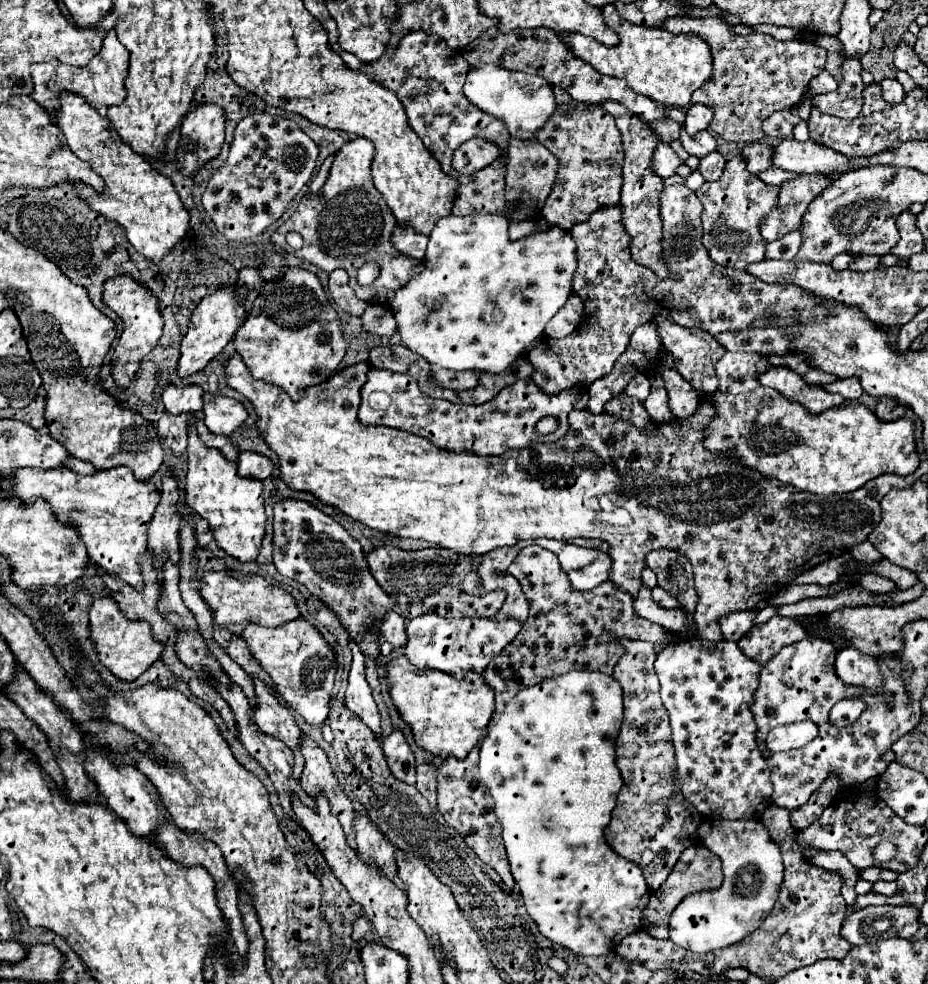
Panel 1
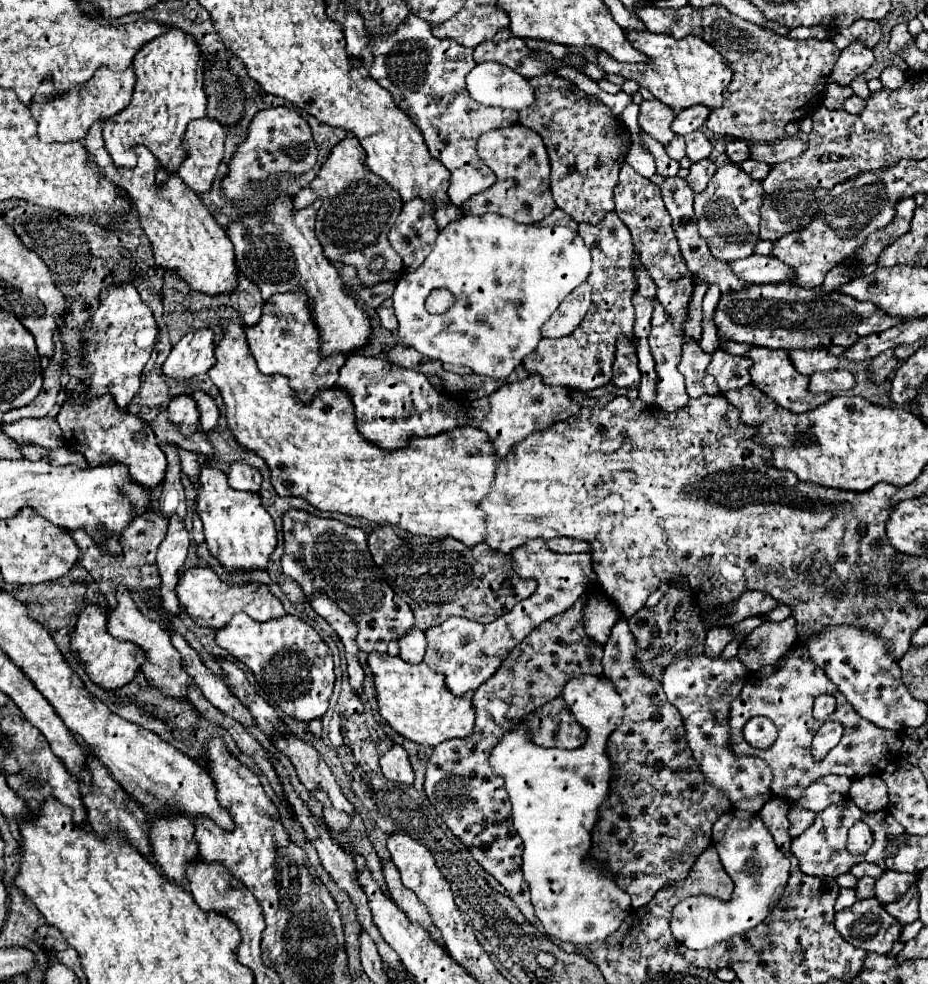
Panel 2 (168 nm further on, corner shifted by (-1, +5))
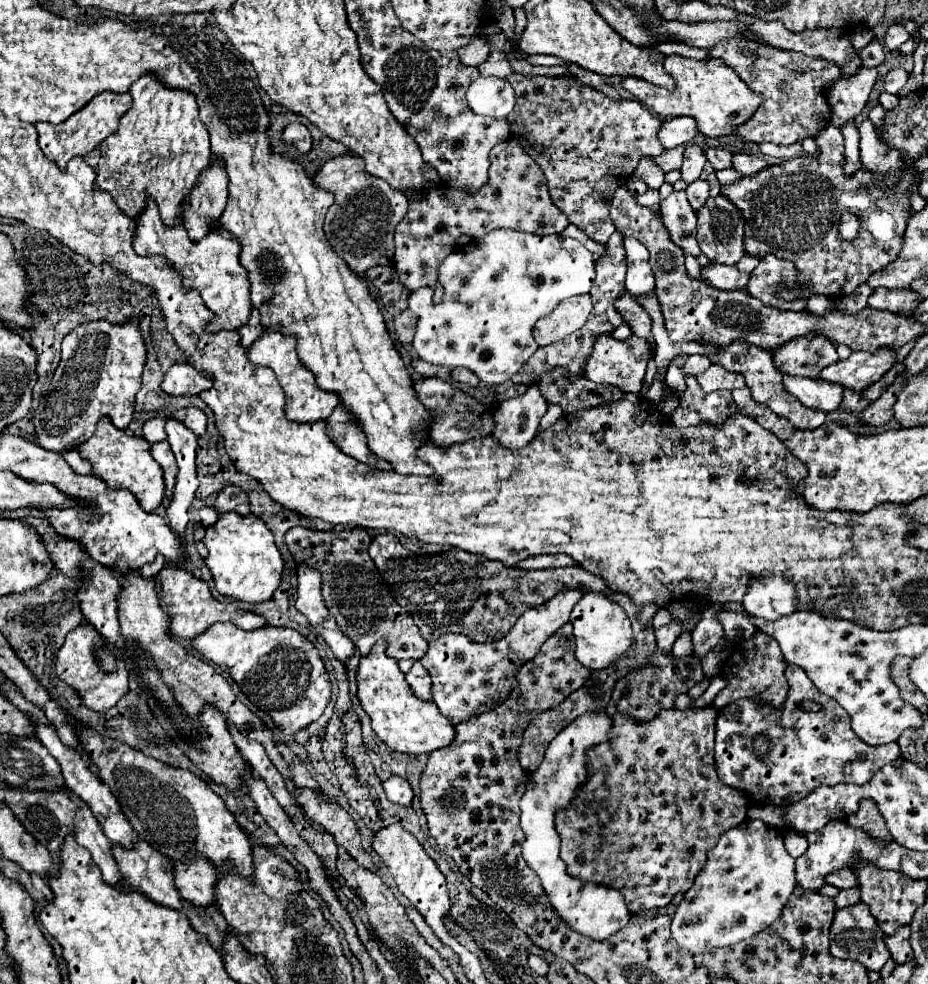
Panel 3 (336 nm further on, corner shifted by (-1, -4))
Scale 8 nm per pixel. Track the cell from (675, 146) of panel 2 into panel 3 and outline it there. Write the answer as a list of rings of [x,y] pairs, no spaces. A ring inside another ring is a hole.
[[[677,146],[677,148],[671,148],[671,150],[663,150],[659,156],[655,156],[655,162],[663,172],[679,170],[681,168],[681,160],[683,160],[683,146]]]

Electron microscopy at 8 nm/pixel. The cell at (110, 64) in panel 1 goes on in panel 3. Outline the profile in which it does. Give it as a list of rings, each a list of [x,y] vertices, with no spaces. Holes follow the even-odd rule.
[[[101,92],[97,96],[93,96],[93,100],[89,104],[85,104],[85,108],[81,108],[77,114],[69,116],[69,120],[53,126],[53,124],[45,124],[45,122],[37,122],[35,128],[39,132],[39,146],[43,150],[43,154],[53,160],[61,170],[65,170],[65,164],[69,162],[69,158],[73,156],[85,156],[87,152],[91,152],[93,148],[97,148],[109,134],[113,134],[117,130],[117,124],[121,120],[121,116],[131,108],[131,94],[117,94],[117,92]]]

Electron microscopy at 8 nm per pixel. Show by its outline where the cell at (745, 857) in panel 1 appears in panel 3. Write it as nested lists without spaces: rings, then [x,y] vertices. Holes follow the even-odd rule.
[[[747,818],[737,828],[731,828],[719,838],[717,846],[709,850],[707,854],[705,868],[697,874],[695,884],[685,892],[673,916],[671,938],[675,940],[679,948],[687,950],[689,954],[703,954],[715,948],[733,946],[765,930],[779,918],[789,894],[793,892],[797,884],[795,882],[795,858],[789,856],[789,852],[783,846],[783,838],[779,834],[781,834],[779,830],[767,826],[765,822]]]

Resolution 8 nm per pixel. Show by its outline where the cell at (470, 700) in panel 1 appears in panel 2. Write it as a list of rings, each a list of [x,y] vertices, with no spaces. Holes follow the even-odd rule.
[[[371,651],[367,657],[367,665],[373,673],[379,715],[405,739],[419,745],[437,747],[447,739],[465,739],[473,731],[475,715],[471,695],[465,695],[465,699],[449,695],[449,691],[445,691],[445,681],[441,679],[441,675],[429,671],[425,663],[411,665],[405,663],[401,657]]]

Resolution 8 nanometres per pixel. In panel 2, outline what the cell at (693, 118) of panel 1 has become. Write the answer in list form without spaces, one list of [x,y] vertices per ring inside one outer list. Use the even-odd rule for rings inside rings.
[[[693,105],[689,109],[681,109],[675,115],[675,121],[671,123],[671,131],[675,135],[687,135],[691,131],[697,131],[703,127],[703,123],[709,117],[709,109],[701,107],[701,105]]]

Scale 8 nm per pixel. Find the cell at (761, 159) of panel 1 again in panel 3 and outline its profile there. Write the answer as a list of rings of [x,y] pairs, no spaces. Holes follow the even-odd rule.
[[[707,148],[705,152],[707,160],[711,162],[711,166],[715,170],[723,170],[723,168],[731,168],[731,160],[733,160],[733,154],[725,148]]]

